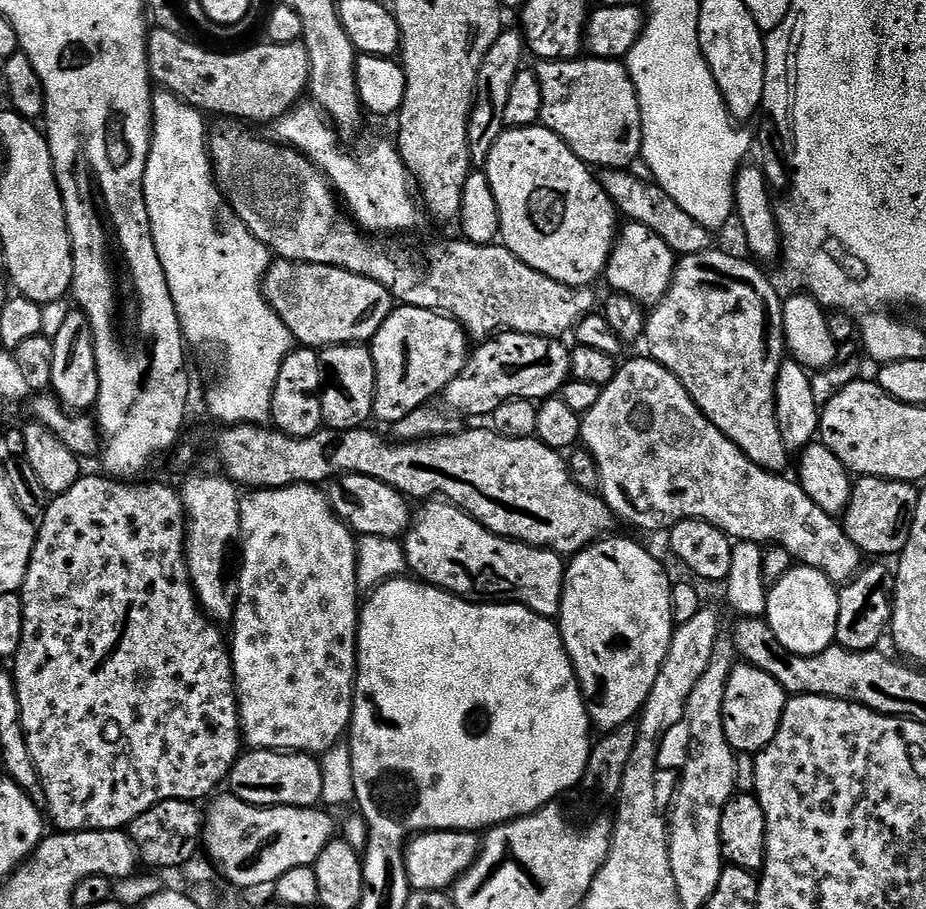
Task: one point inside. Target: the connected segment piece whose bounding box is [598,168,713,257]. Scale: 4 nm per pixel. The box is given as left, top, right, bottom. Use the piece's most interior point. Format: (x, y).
(647, 204)

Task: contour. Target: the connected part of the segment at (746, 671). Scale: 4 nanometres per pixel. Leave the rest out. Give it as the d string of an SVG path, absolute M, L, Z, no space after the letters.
M737 663L726 682L724 699L724 729L730 747L740 754L755 754L764 749L778 730L785 703L784 688L770 678L770 674L758 670L753 664Z

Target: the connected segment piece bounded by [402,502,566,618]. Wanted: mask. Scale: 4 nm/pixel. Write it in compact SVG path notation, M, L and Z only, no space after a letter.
M447 502L425 504L428 505L421 512L419 509L415 513L402 540L408 568L416 571L415 575L421 581L443 588L445 592L461 598L503 598L508 602L523 604L525 608L529 608L539 616L559 617L566 564L557 553L550 552L547 548L533 548L532 545L522 544L519 540L509 540L506 536L499 536L497 532L491 532L455 504Z

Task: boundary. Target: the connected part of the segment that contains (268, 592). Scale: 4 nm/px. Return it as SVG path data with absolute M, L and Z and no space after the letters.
M292 484L289 488L265 488L263 490L252 490L241 499L240 502L240 534L239 543L244 543L244 565L240 568L240 597L239 594L234 600L234 625L232 636L230 632L230 651L232 653L232 666L236 677L236 691L240 701L240 730L242 740L249 749L270 748L278 752L306 752L309 754L323 754L331 750L336 744L345 739L352 722L352 702L356 695L356 633L360 626L361 609L356 608L356 549L358 547L357 537L351 528L340 519L332 510L332 505L328 502L328 497L319 487L311 484Z

